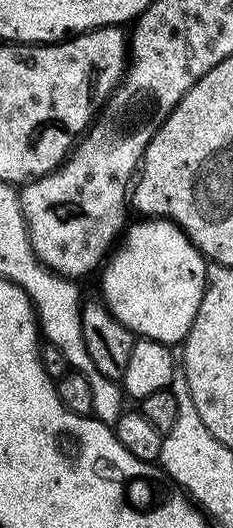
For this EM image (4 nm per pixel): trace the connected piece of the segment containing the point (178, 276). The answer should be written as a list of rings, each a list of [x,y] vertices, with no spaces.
[[[144,218],[136,221],[140,222],[134,223],[133,226],[131,223],[125,229],[119,243],[120,251],[118,246],[103,267],[104,275],[100,278],[100,290],[104,293],[102,301],[108,311],[123,326],[130,328],[133,334],[169,344],[183,343],[198,312],[198,304],[202,304],[204,288],[208,284],[209,267],[206,265],[206,259],[180,227],[169,222],[167,218]]]

